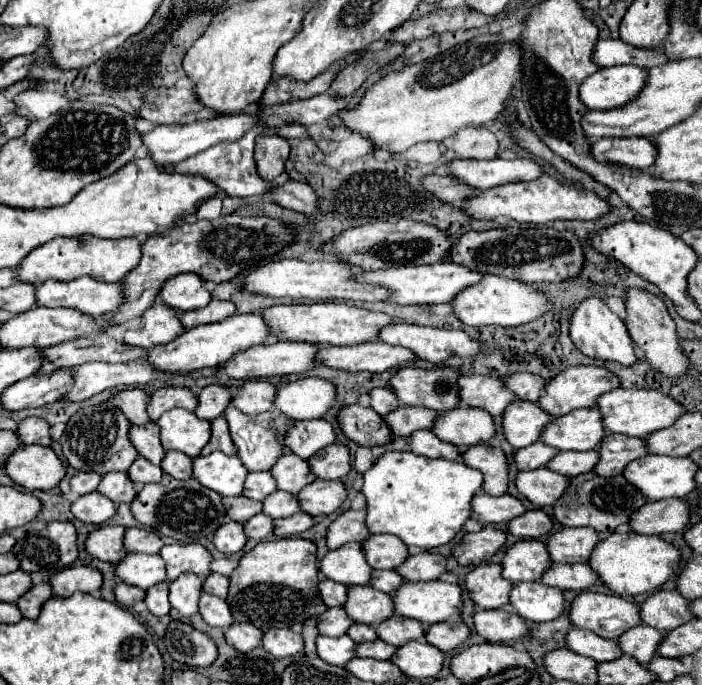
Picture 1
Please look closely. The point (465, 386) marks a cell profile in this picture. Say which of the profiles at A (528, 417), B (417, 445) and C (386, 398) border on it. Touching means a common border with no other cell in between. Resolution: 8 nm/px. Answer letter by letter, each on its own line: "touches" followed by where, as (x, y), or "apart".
A: touches (507, 405)
B: apart
C: apart

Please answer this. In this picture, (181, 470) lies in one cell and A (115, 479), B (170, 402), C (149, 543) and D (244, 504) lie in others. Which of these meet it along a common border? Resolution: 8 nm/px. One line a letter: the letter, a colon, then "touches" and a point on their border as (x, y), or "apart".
A: apart
B: apart
C: apart
D: apart

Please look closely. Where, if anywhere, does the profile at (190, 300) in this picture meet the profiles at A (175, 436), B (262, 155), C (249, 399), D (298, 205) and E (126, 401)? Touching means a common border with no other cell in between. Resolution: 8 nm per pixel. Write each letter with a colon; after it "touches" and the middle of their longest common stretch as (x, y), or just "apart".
A: apart
B: apart
C: apart
D: apart
E: apart

